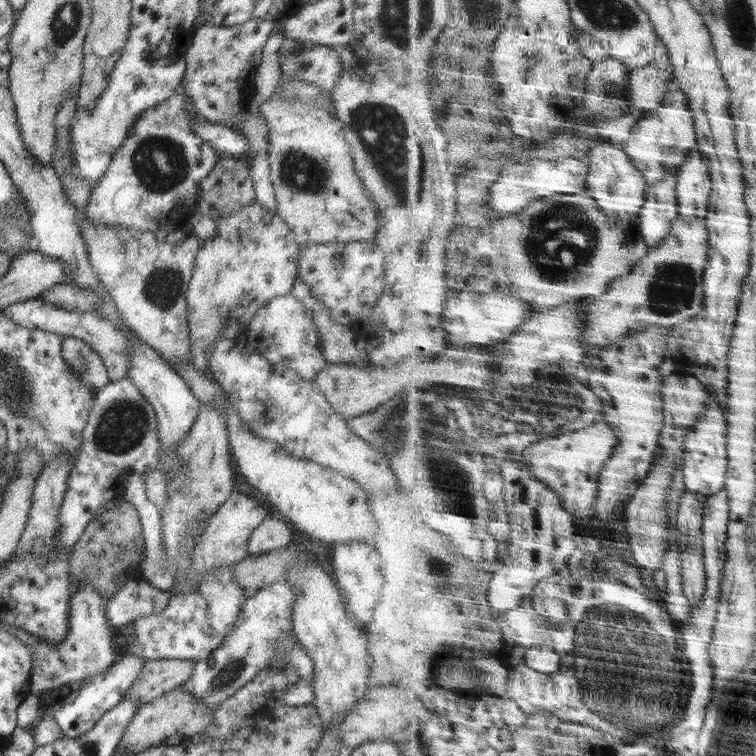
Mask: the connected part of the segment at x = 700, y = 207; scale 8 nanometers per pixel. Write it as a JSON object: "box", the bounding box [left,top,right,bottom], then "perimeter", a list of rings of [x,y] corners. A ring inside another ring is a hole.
{"box":[678,146,713,219],"perimeter":[[[696,146],[684,161],[679,176],[678,201],[680,217],[707,219],[710,197],[713,194],[712,167],[702,149]]]}

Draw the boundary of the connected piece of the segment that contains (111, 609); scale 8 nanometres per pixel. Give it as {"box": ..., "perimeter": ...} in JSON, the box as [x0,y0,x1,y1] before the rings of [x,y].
{"box":[104,580,160,627],"perimeter":[[[128,580],[118,592],[104,602],[104,614],[110,627],[130,624],[136,619],[154,615],[160,610],[160,592],[146,581]]]}

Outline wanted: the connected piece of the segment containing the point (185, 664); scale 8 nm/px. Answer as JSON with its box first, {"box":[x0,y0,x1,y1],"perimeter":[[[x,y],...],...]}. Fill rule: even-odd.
{"box":[126,658,194,704],"perimeter":[[[171,658],[147,660],[132,688],[128,690],[126,699],[144,704],[171,691],[175,686],[183,684],[192,676],[194,661]]]}

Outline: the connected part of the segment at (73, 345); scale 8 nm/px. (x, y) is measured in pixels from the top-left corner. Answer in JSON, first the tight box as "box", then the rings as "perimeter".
{"box":[62,336,110,392],"perimeter":[[[63,336],[62,359],[75,378],[92,392],[98,391],[110,382],[100,353],[78,337]]]}

